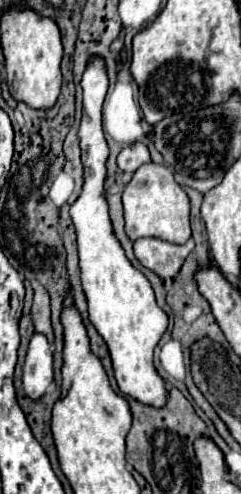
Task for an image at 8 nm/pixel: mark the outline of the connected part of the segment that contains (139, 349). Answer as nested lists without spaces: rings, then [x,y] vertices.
[[[97,57],[91,59],[91,63],[87,65],[87,71],[83,73],[81,87],[83,87],[83,119],[81,119],[81,127],[79,127],[79,137],[81,137],[81,153],[83,153],[81,159],[83,159],[83,165],[85,165],[85,185],[83,185],[83,193],[71,205],[69,213],[71,213],[71,219],[75,223],[75,231],[77,231],[81,283],[83,283],[87,303],[89,303],[89,321],[95,325],[95,329],[99,331],[99,335],[103,337],[103,341],[105,341],[105,345],[109,349],[119,391],[123,395],[133,397],[135,401],[139,401],[143,405],[153,405],[155,409],[161,409],[161,405],[165,405],[167,385],[161,379],[161,375],[155,371],[153,351],[155,351],[159,339],[163,337],[163,333],[167,329],[167,315],[155,303],[151,283],[147,281],[147,277],[141,271],[137,271],[129,263],[129,259],[125,257],[123,247],[119,245],[119,241],[117,241],[117,237],[113,235],[113,229],[111,229],[107,203],[105,203],[105,197],[103,197],[103,179],[107,175],[105,161],[107,161],[107,155],[109,155],[109,147],[107,147],[103,127],[101,127],[101,107],[103,107],[103,99],[105,99],[105,93],[107,93],[107,73],[105,73],[105,65],[103,65],[101,59],[97,59]]]

